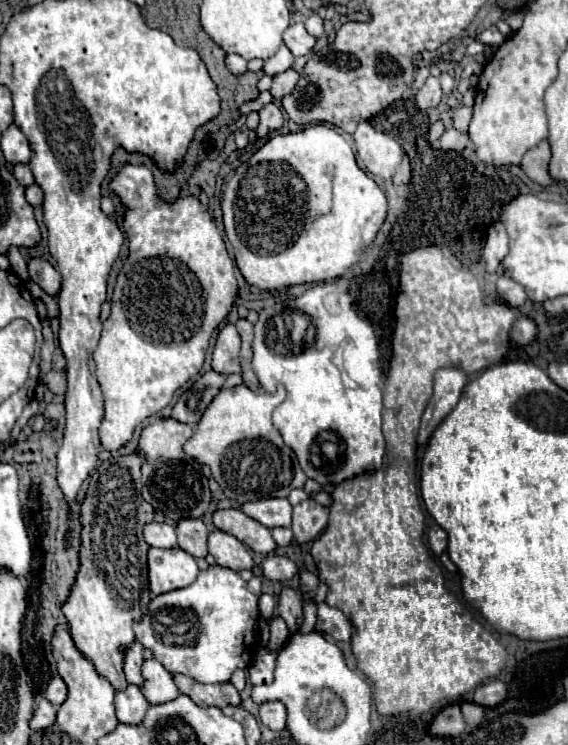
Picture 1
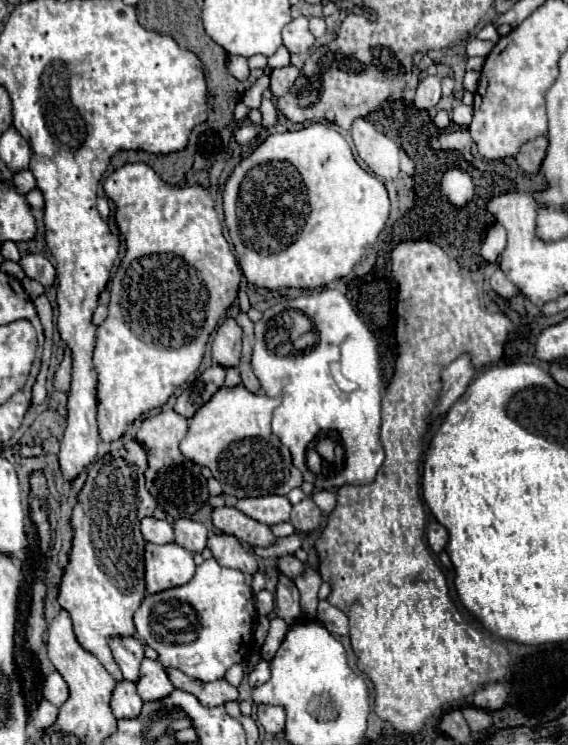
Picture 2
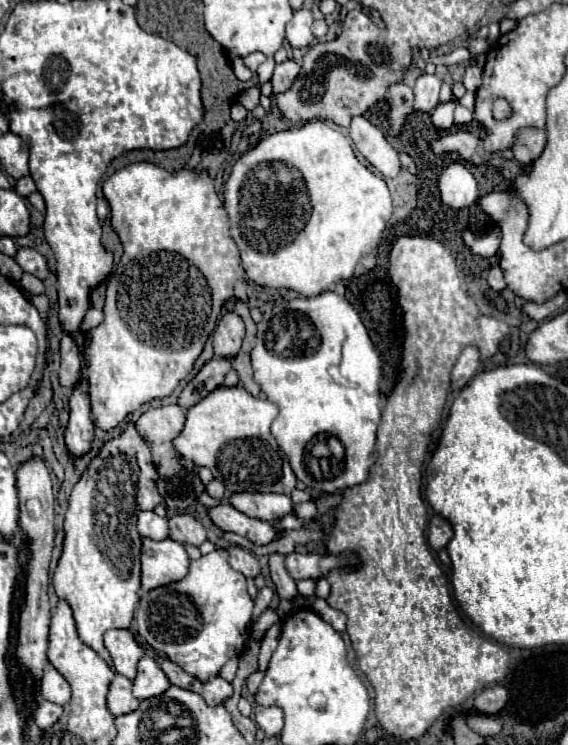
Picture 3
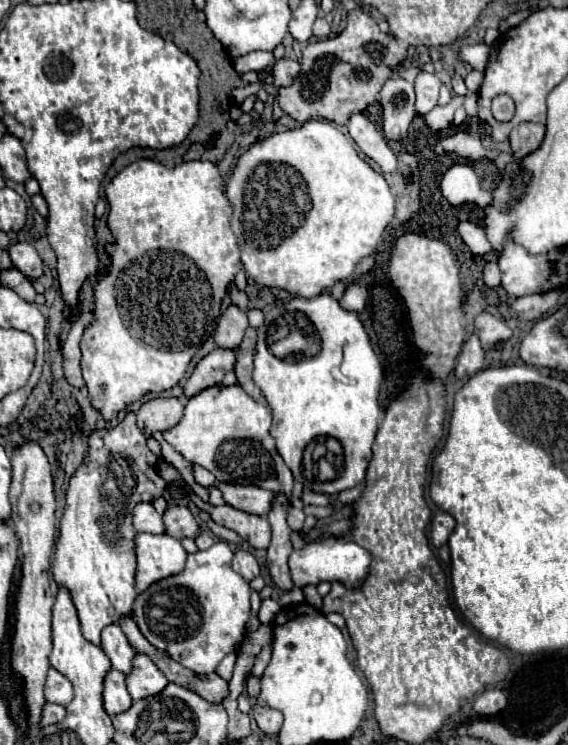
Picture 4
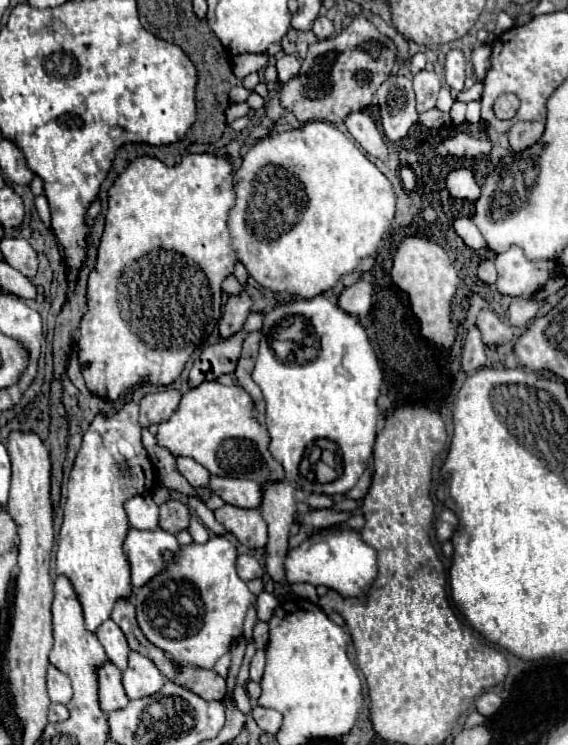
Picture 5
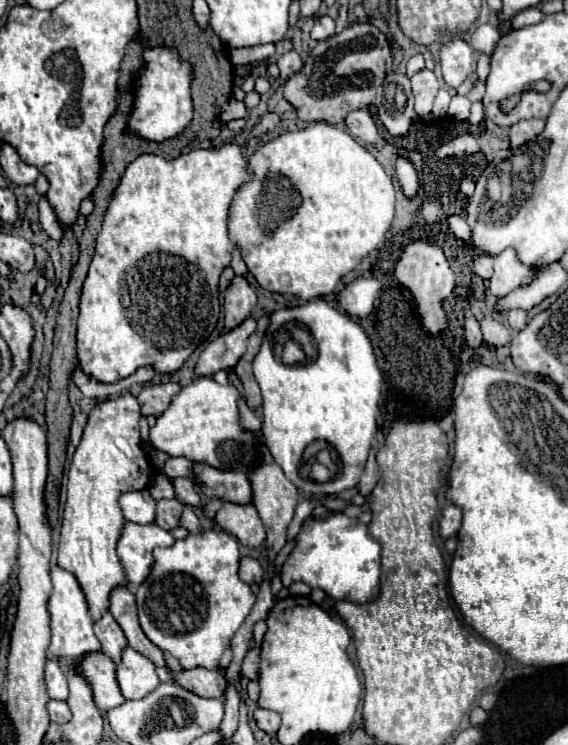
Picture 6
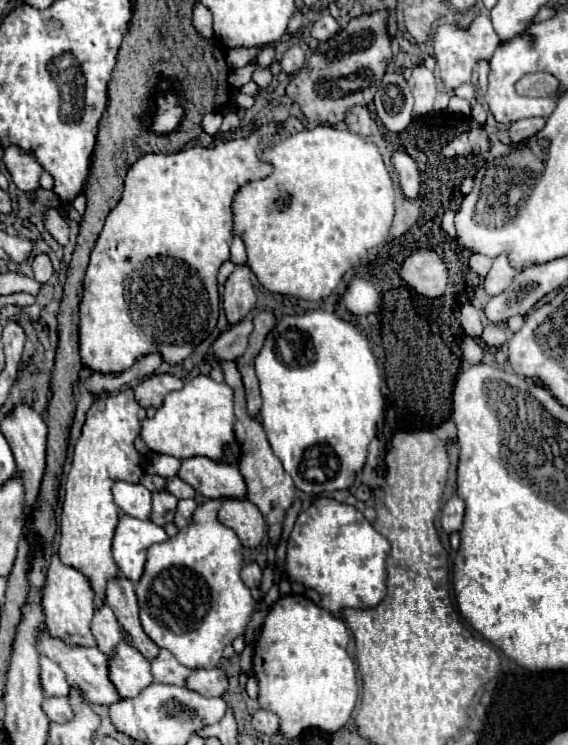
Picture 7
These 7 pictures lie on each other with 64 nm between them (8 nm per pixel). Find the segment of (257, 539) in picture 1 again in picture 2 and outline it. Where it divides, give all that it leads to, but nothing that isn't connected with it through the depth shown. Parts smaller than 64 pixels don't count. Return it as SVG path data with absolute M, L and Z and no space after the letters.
M228 506L214 508L212 522L224 534L232 534L240 542L246 542L250 546L270 546L274 542L274 534L270 526L248 518L236 508L228 508Z

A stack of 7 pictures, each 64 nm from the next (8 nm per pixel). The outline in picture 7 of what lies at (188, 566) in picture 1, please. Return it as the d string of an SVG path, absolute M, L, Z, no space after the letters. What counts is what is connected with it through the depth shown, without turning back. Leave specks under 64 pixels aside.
M120 514L112 540L112 554L120 572L128 580L138 582L144 572L146 550L164 540L168 540L168 534L164 528L152 524L152 520L138 520L128 514Z

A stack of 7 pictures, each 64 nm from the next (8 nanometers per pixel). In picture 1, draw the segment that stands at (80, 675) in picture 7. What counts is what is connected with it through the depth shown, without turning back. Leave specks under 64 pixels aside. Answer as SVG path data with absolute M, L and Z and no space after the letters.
M128 684L126 690L118 690L114 696L116 718L124 724L140 724L144 720L144 712L148 710L148 702L138 686Z

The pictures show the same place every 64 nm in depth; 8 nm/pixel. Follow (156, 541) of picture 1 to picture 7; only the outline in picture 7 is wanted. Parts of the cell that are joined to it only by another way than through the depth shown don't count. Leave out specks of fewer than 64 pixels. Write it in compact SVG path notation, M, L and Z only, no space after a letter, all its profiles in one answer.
M118 480L112 486L112 494L114 494L116 506L124 514L136 516L140 520L146 520L150 516L152 498L150 498L150 490L146 490L142 484L132 484L132 482Z

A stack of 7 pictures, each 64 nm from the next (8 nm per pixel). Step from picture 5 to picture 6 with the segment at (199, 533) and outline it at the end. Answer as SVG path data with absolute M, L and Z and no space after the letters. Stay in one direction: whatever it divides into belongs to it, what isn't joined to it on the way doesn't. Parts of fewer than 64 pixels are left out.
M184 504L184 510L182 510L182 516L180 516L180 526L186 528L188 532L198 532L202 528L202 522L200 522L200 516L196 514L196 508L190 506L190 504Z

